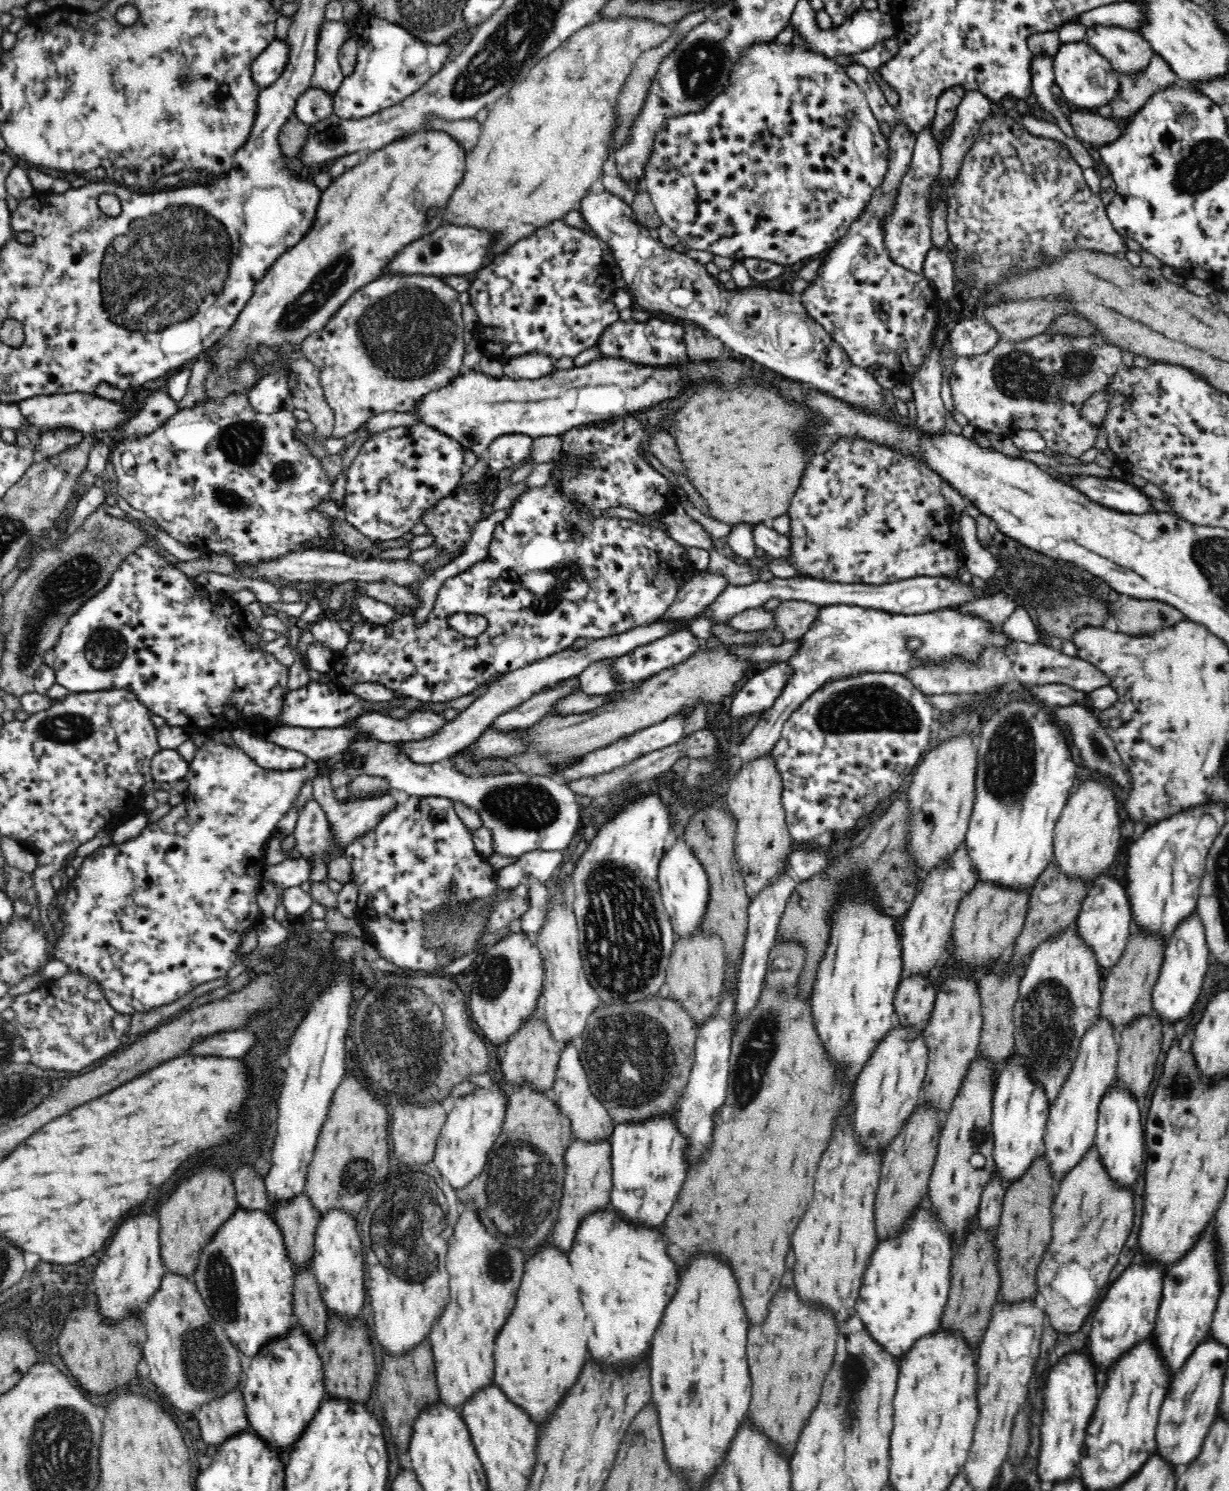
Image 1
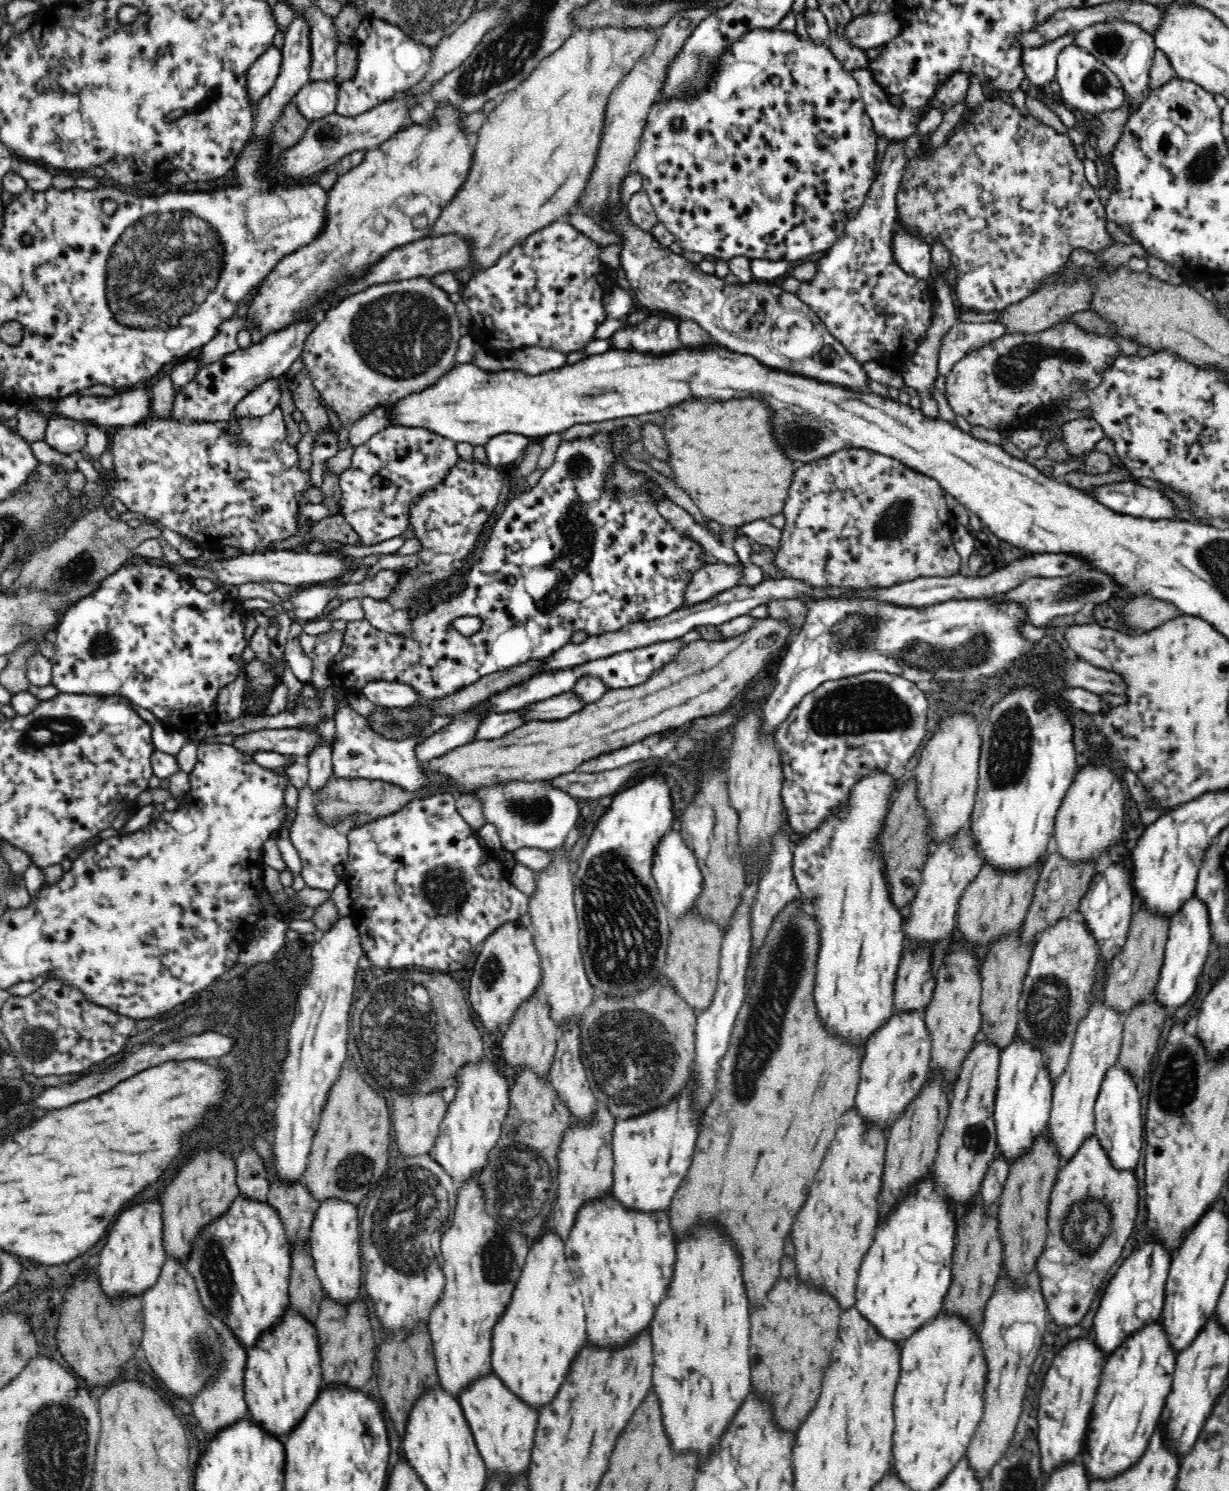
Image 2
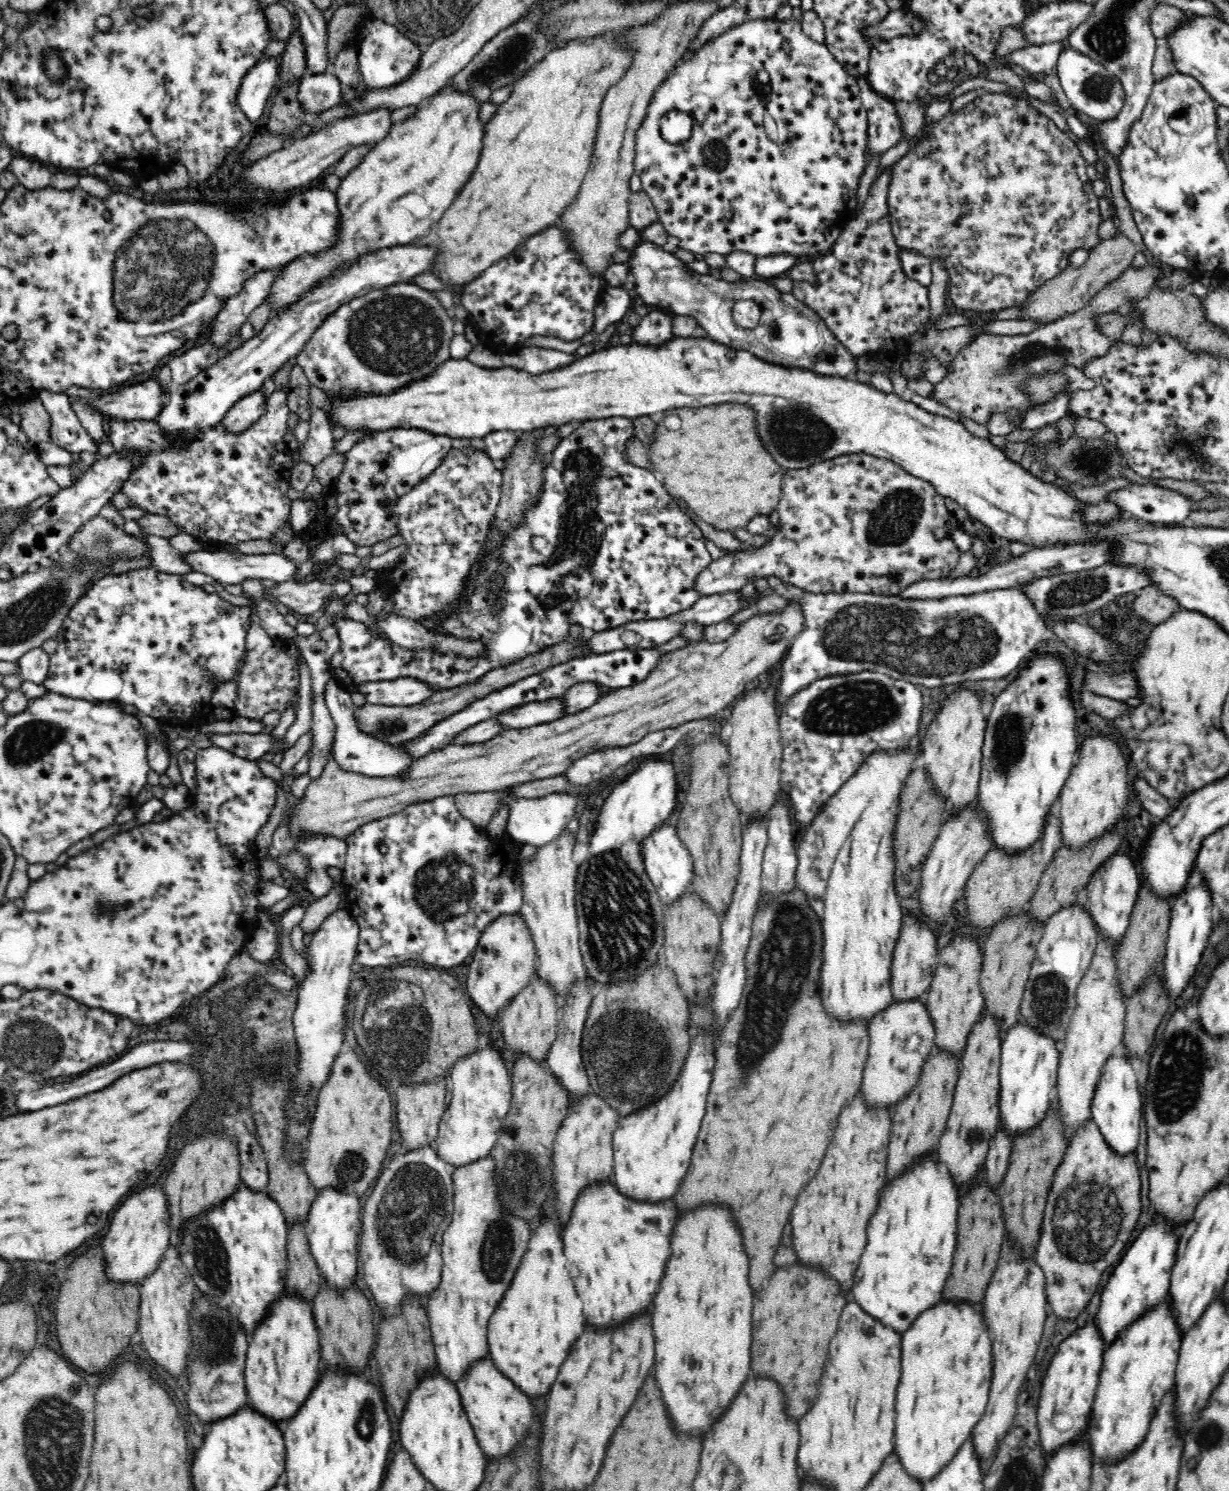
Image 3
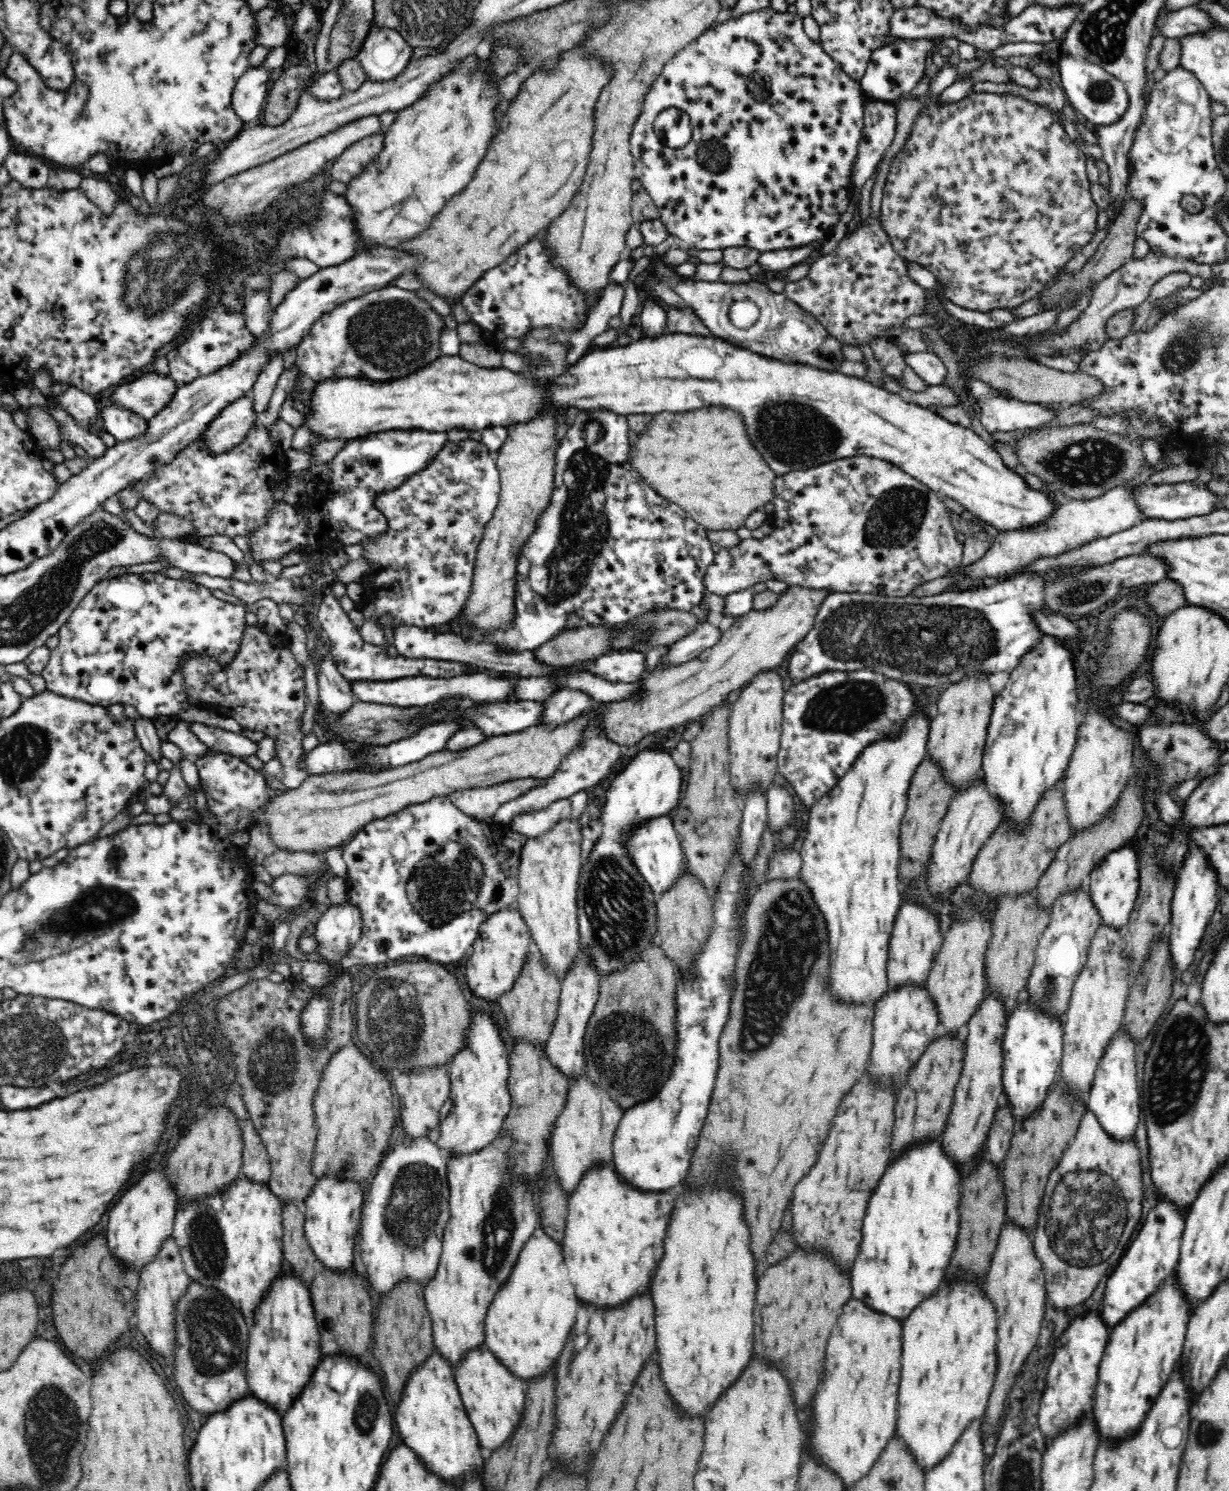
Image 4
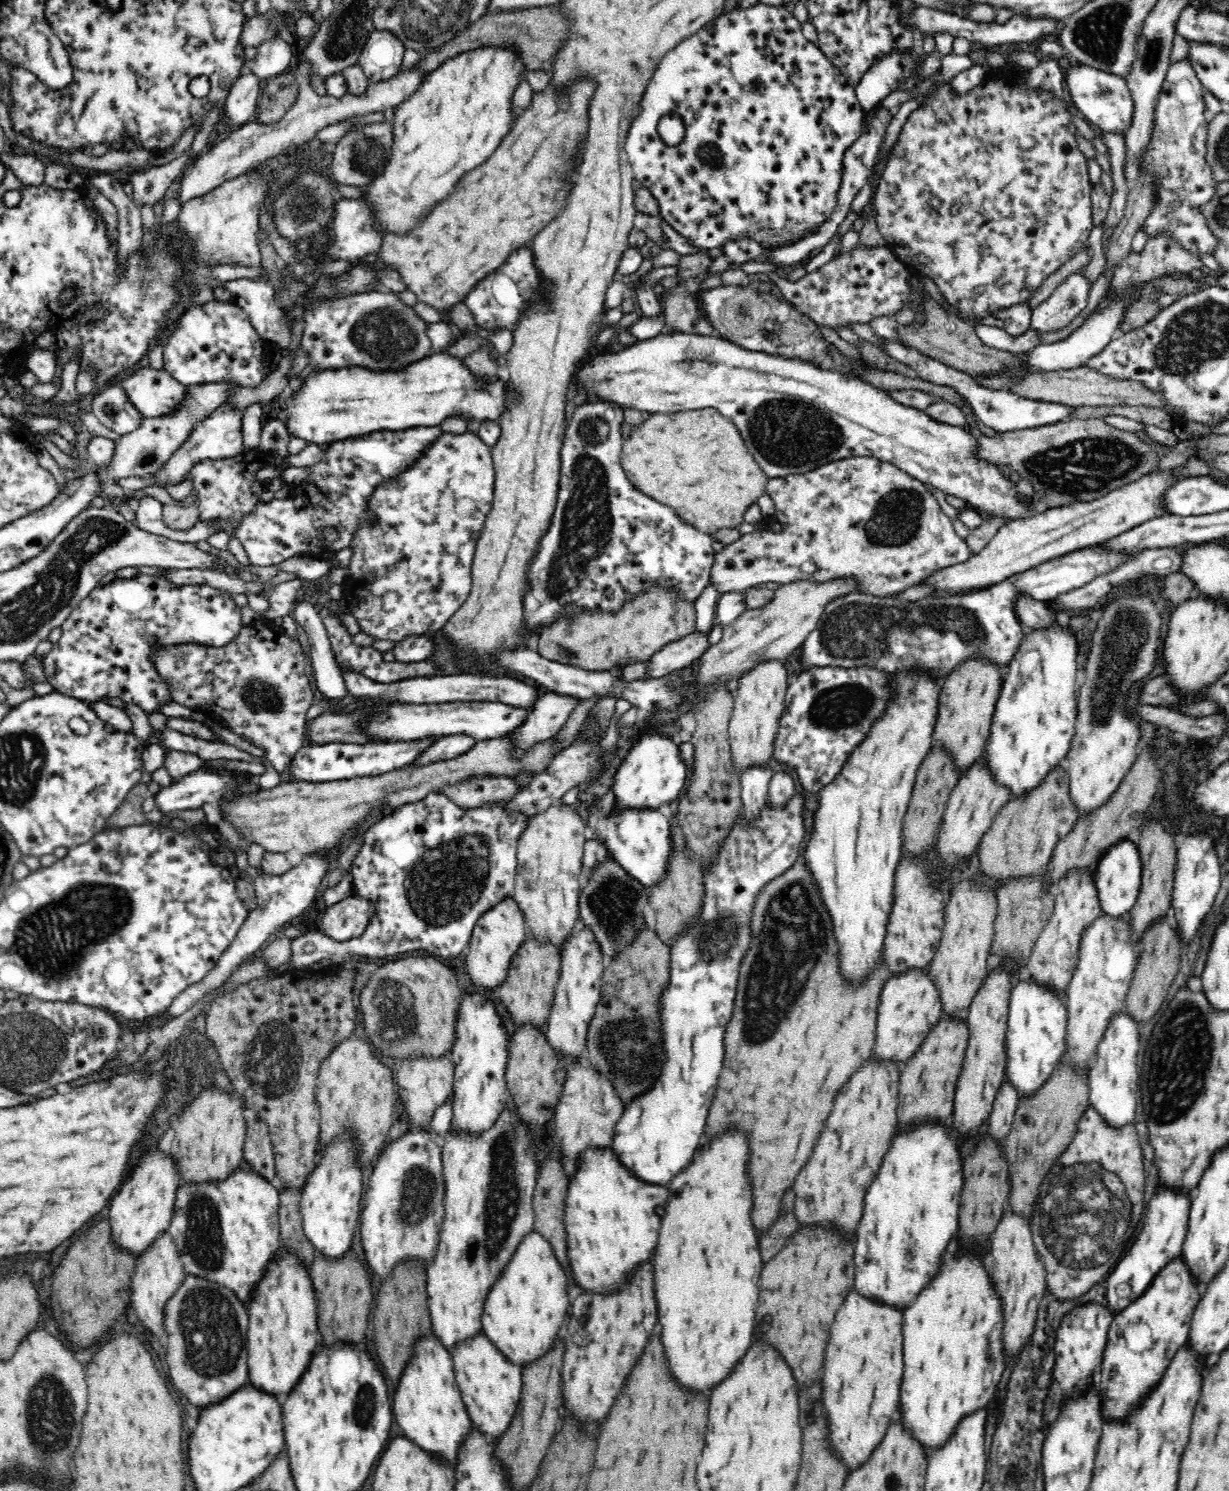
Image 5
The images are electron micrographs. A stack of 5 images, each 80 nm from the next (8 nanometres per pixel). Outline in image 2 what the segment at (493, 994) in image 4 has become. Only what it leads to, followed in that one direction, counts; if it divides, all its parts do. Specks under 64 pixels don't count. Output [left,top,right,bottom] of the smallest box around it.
[469,920,541,1032]

